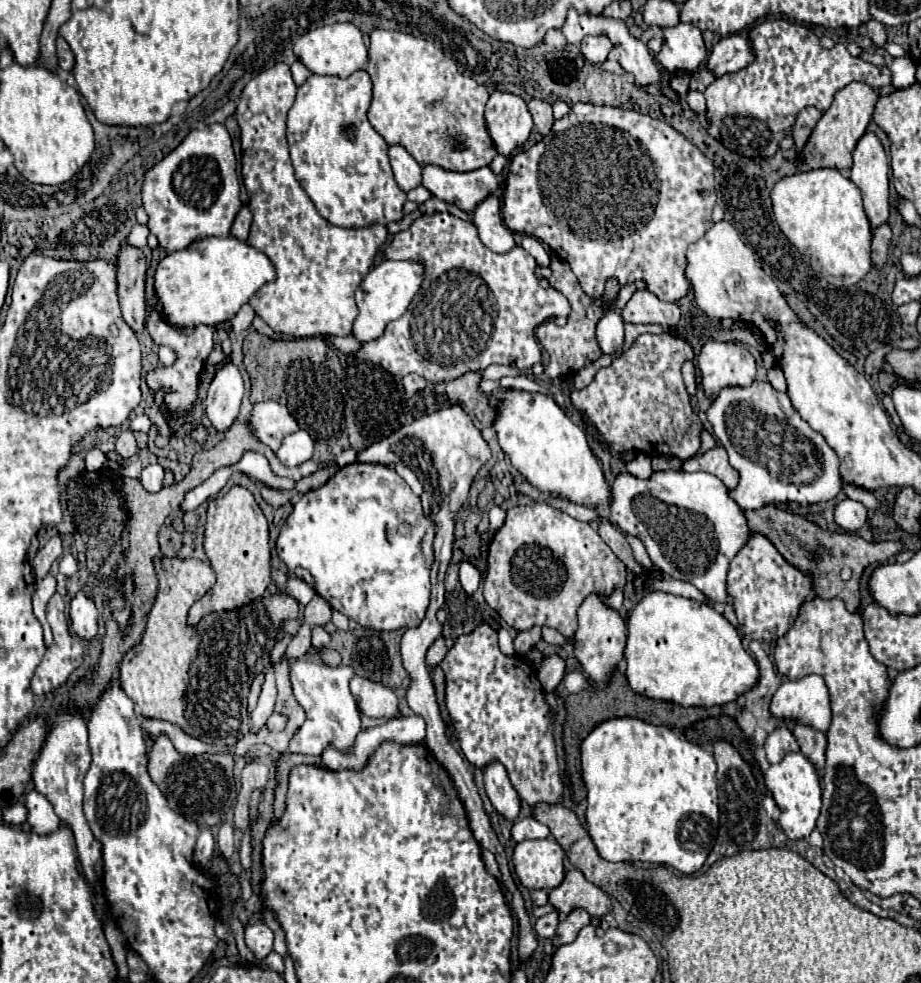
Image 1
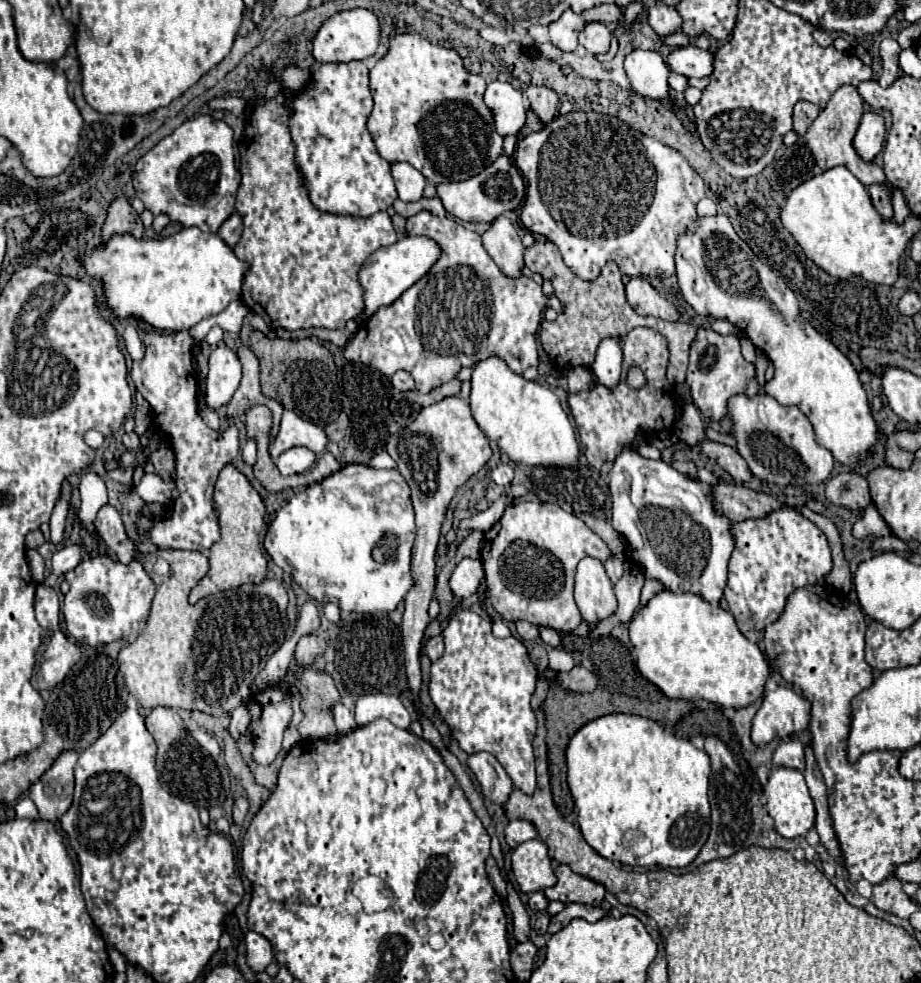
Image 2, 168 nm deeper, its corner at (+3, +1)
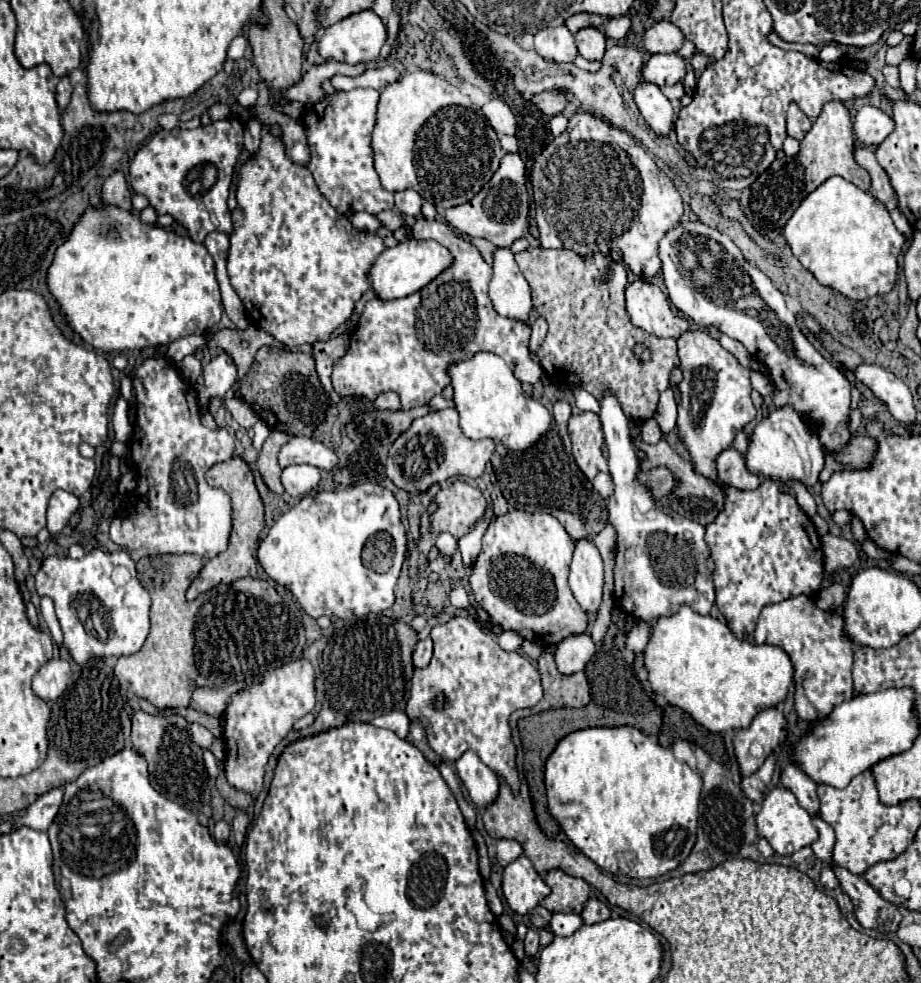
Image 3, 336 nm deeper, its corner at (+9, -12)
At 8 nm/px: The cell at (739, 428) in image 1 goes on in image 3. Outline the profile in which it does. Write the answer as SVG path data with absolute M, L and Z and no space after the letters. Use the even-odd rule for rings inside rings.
M792 406L778 408L768 418L764 418L750 436L750 448L746 452L748 470L774 480L800 480L808 488L818 482L818 474L824 466L824 452L818 440L818 434L806 426L800 414Z

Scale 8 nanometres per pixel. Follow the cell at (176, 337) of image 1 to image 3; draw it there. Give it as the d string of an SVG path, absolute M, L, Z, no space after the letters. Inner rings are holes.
M148 358L134 376L136 392L136 428L128 442L130 462L138 474L138 484L132 492L134 510L124 518L114 518L110 522L110 540L128 550L134 562L142 556L154 554L198 554L204 560L212 560L224 548L228 548L228 538L232 532L232 502L222 489L210 488L206 484L206 472L216 464L232 458L234 454L234 434L228 430L208 430L202 426L197 395L193 387L178 376L178 370L166 358ZM186 468L194 472L196 488L186 484Z

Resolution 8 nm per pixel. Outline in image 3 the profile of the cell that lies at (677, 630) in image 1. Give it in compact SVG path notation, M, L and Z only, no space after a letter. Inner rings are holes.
M682 606L680 612L668 618L660 618L652 626L650 640L644 650L644 664L652 688L660 696L664 696L668 704L682 708L710 732L748 728L758 712L784 702L792 684L792 662L782 648L776 648L772 644L752 644L748 640L738 640L726 624L712 616L702 616L690 606Z

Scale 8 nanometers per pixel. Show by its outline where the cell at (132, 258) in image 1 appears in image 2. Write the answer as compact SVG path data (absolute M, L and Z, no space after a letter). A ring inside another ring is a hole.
M126 199L112 201L106 223L102 227L102 243L108 243L114 235L134 235L134 239L142 239L144 235L140 215L134 213L132 205Z

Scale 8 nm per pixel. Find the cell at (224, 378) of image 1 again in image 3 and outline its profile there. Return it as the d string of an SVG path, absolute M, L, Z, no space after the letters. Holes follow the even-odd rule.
M222 352L204 366L204 386L200 388L200 404L206 406L212 398L224 398L224 394L236 384L238 370L234 360Z

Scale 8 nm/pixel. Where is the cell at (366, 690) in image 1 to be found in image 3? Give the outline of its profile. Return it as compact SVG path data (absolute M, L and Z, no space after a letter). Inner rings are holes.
M388 712L384 716L374 718L372 724L378 726L378 728L392 730L400 738L406 738L408 736L408 728L410 728L410 720L408 720L408 716L404 712Z

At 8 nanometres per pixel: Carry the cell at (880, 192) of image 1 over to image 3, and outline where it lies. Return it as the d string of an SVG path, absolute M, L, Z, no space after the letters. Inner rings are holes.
M862 106L854 118L854 132L864 146L878 146L894 128L892 116L876 106Z

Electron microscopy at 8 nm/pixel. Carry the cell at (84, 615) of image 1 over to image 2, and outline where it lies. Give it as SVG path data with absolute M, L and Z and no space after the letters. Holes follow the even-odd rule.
M106 555L90 557L74 571L66 573L66 581L70 583L70 591L64 597L62 613L68 633L84 645L100 645L134 637L140 631L154 597L154 583L140 561L122 565Z

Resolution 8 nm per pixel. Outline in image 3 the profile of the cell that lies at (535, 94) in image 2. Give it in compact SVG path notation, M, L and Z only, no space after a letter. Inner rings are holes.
M546 90L540 92L532 98L532 102L546 114L546 116L556 116L560 114L566 104L568 104L568 92L566 90Z

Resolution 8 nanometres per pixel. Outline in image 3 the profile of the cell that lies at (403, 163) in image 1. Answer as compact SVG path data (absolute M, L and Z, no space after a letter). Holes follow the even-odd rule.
M402 190L394 194L396 200L396 208L402 216L420 216L420 206L422 206L422 198L418 192L414 190Z

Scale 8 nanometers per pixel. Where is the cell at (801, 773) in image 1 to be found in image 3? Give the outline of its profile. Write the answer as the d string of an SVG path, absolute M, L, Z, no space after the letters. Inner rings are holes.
M776 786L766 794L764 802L760 804L760 812L756 816L756 826L758 826L758 836L766 838L774 848L774 852L782 856L790 856L792 852L814 844L818 838L818 830L814 828L810 814L804 808L800 808L794 794L782 786Z

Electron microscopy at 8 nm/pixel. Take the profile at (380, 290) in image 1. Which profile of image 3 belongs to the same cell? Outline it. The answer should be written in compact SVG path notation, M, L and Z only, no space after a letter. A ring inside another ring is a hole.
M404 240L398 242L394 248L386 248L378 260L374 262L370 270L370 280L372 280L372 290L378 294L380 300L394 300L394 298L404 298L426 284L430 284L444 268L452 266L452 254L448 248L444 248L436 240Z

